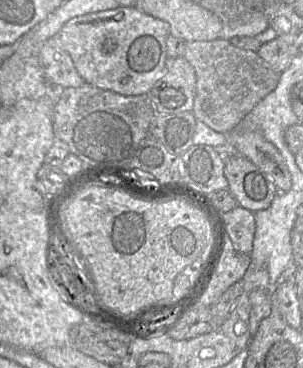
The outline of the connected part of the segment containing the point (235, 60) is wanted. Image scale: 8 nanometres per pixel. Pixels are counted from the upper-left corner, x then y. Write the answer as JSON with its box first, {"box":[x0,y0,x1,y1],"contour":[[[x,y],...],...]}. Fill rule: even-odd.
{"box":[183,38,281,134],"contour":[[[220,38],[211,41],[187,42],[183,57],[194,68],[196,75],[196,94],[191,112],[197,121],[224,134],[238,127],[252,109],[276,88],[281,74],[271,69],[257,52],[238,48],[230,41]]]}

